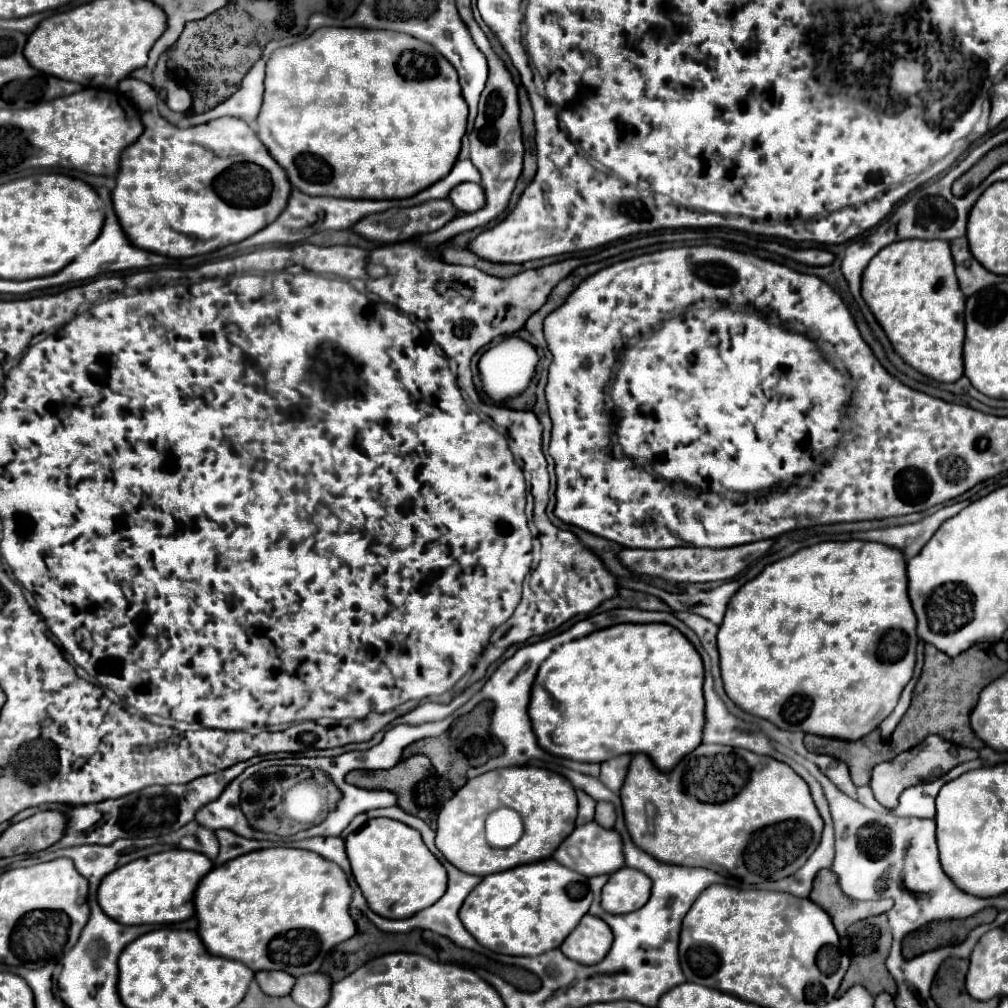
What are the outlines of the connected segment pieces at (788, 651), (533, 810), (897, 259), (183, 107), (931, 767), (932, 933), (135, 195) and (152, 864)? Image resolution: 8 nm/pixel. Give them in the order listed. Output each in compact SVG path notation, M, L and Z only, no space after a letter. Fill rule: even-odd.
M849 541L849 543L819 543L813 547L805 547L791 557L779 559L777 563L767 565L753 581L745 583L731 599L725 619L717 633L717 647L719 647L719 665L721 665L721 679L727 691L727 697L735 701L737 707L743 711L763 717L777 725L783 731L803 731L821 737L857 741L879 727L879 723L895 709L903 687L913 677L915 667L915 647L917 639L917 619L911 609L907 597L907 569L905 559L893 547L883 547L883 543L865 543L865 541Z
M505 767L487 771L469 779L441 809L437 819L435 845L455 867L469 875L485 877L489 873L505 871L517 865L547 859L555 853L559 843L571 835L577 819L575 787L563 775L537 767ZM499 807L515 809L525 823L523 837L509 849L491 847L485 839L485 819Z
M907 239L881 249L863 273L863 299L875 313L893 343L893 349L917 371L943 383L953 383L963 375L963 339L965 339L965 295L959 289L949 241L943 239Z
M167 89L167 107L177 113L185 113L191 107L191 95L187 89Z
M929 735L921 745L897 755L893 761L887 763L879 763L873 769L873 777L871 777L871 789L875 799L887 807L887 809L895 809L899 803L899 795L913 785L919 783L929 783L929 779L937 779L939 775L945 775L947 771L951 771L953 767L957 767L959 763L965 761L973 761L977 759L977 751L975 749L967 749L967 747L959 747L955 743L949 743L945 739L941 739L939 735Z
M987 907L979 911L977 915L969 919L951 919L951 921L933 921L925 927L921 927L915 933L909 933L903 941L903 957L913 959L925 951L933 951L937 947L945 945L957 945L963 943L965 937L983 923L993 923L997 911L993 907Z
M127 77L119 83L119 91L133 99L143 119L143 135L123 151L123 163L119 165L117 185L111 193L115 215L127 233L127 239L139 249L165 255L171 259L185 259L205 255L215 249L239 243L273 223L287 205L291 183L287 173L259 143L257 135L245 121L233 117L219 117L205 125L179 129L163 119L157 111L157 95L145 81Z
M169 849L137 861L131 861L119 871L113 871L99 885L99 905L117 923L123 925L173 925L195 915L193 893L197 883L213 869L213 863L203 853Z

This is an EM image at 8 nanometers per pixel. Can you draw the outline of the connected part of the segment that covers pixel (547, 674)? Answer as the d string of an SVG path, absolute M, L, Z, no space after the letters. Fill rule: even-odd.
M623 623L593 631L591 635L557 647L541 663L531 689L529 717L539 747L551 755L583 763L603 763L611 755L645 753L659 771L671 771L683 755L701 743L705 725L703 663L687 637L665 623Z

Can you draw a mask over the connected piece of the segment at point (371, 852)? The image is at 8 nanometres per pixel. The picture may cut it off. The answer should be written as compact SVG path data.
M369 819L345 839L353 877L371 911L389 919L405 919L433 905L447 889L447 873L425 847L419 831L393 819Z

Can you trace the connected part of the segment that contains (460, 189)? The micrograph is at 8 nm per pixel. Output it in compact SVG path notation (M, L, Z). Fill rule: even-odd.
M459 183L451 189L451 203L465 213L475 213L485 205L485 191L479 183Z

